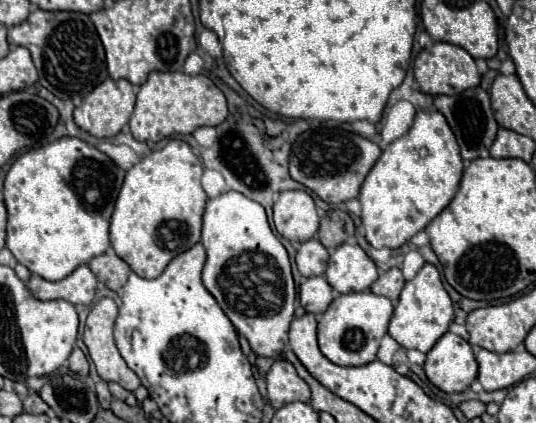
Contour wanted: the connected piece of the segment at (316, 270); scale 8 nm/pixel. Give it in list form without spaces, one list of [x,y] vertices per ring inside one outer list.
[[[316,238],[302,242],[296,254],[296,266],[302,276],[320,276],[324,274],[326,264],[328,264],[328,252]]]

